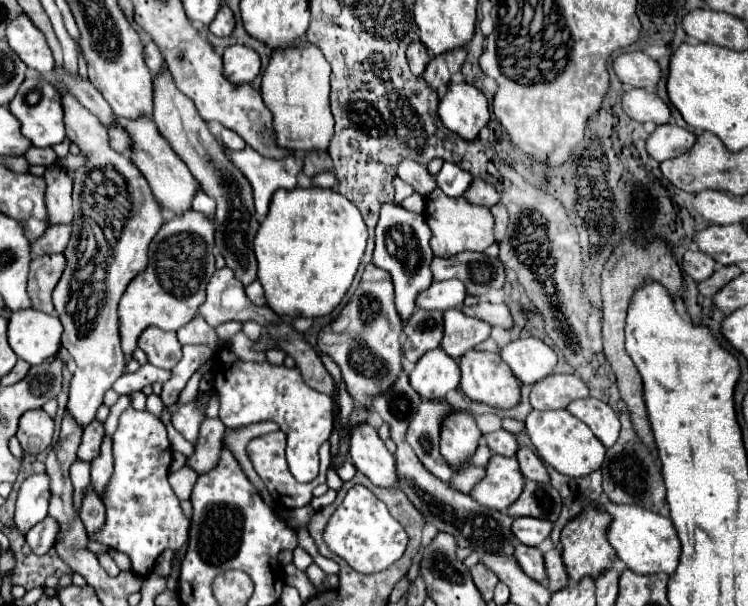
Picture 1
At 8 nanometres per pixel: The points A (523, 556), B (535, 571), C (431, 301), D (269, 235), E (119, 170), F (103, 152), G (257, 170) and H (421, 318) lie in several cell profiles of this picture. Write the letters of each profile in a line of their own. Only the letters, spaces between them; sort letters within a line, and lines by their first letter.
A B
C
D
E F
G
H

